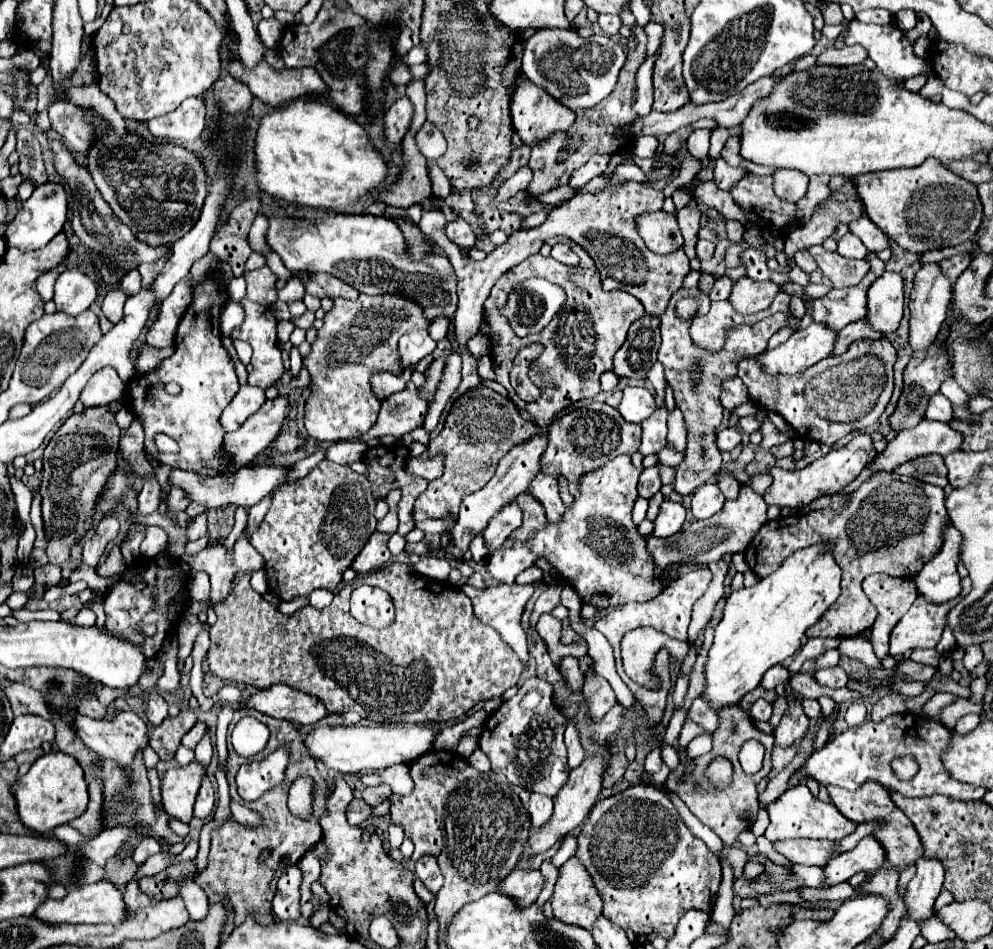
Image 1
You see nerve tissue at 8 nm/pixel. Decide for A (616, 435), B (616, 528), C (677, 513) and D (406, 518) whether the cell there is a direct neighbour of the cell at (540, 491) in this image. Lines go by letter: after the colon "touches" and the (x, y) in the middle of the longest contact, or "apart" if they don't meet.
A: touches (549, 473)
B: touches (560, 519)
C: apart
D: apart

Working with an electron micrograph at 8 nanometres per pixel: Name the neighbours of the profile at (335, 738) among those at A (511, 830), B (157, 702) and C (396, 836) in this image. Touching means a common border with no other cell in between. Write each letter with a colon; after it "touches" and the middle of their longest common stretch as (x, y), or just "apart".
A: touches (420, 755)
B: apart
C: apart

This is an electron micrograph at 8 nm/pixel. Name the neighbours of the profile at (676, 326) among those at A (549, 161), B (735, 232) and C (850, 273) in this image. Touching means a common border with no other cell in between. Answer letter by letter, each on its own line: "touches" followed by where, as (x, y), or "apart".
A: apart
B: apart
C: apart

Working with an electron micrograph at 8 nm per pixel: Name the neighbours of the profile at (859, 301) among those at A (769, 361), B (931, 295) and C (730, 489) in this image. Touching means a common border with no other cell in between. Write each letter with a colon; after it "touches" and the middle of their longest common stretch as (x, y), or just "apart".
A: touches (825, 326)
B: apart
C: apart

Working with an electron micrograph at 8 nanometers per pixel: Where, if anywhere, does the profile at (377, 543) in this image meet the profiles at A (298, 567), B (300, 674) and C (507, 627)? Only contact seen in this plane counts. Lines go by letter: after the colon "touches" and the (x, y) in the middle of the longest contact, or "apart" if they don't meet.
A: touches (362, 548)
B: touches (374, 569)
C: apart

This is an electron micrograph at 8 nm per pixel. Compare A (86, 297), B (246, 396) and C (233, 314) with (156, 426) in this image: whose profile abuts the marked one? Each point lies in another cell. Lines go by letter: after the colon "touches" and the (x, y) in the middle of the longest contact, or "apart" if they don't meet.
A: apart
B: touches (224, 409)
C: touches (219, 320)

